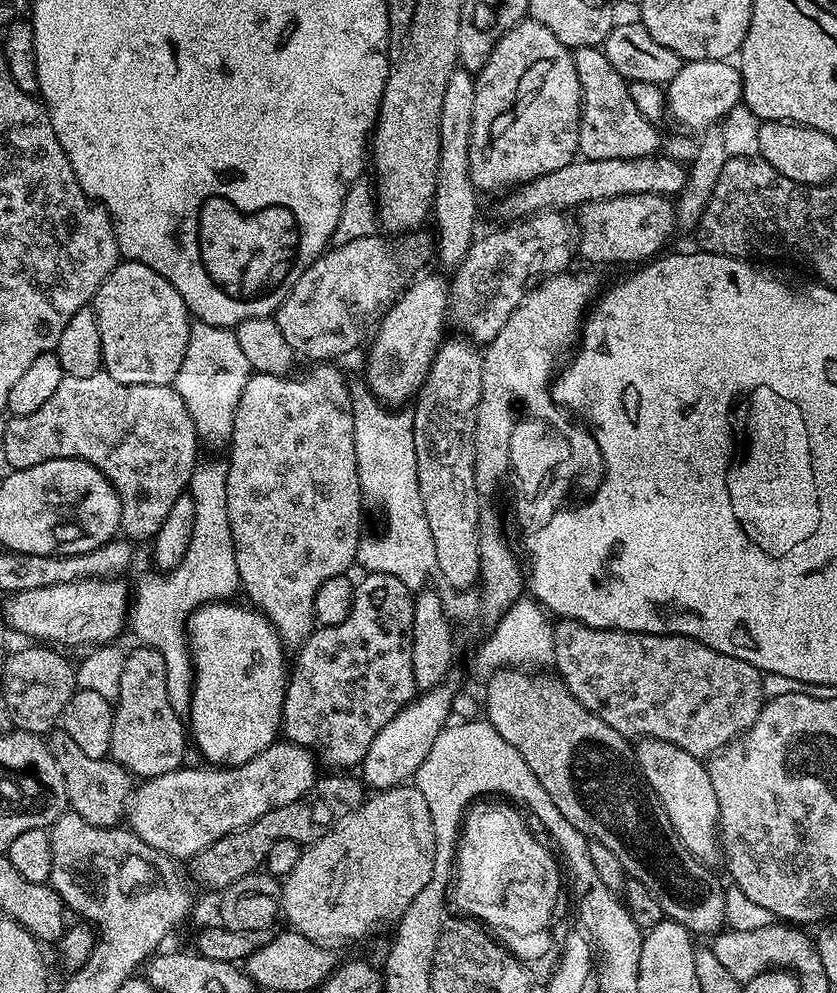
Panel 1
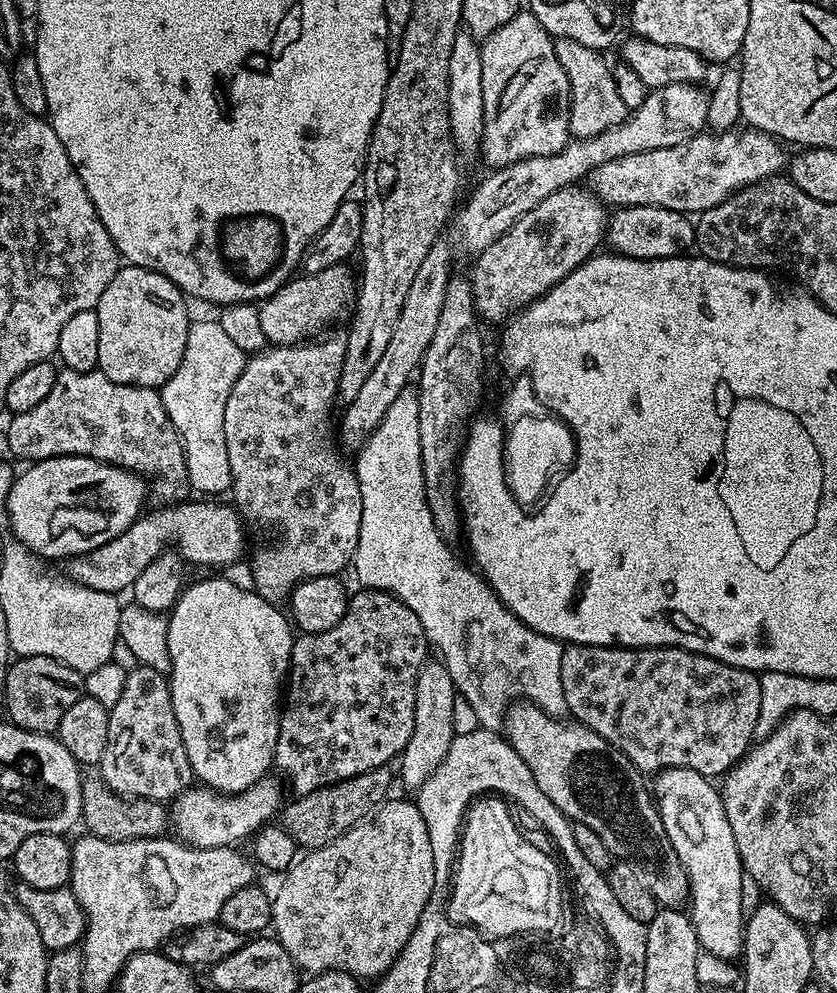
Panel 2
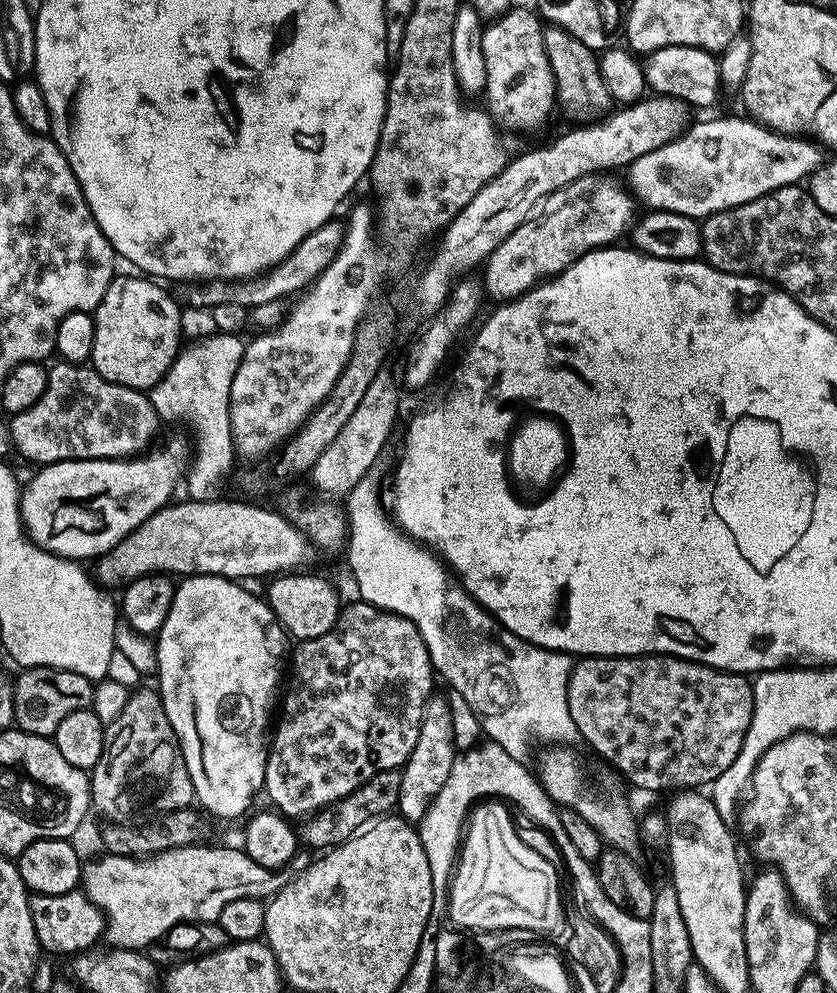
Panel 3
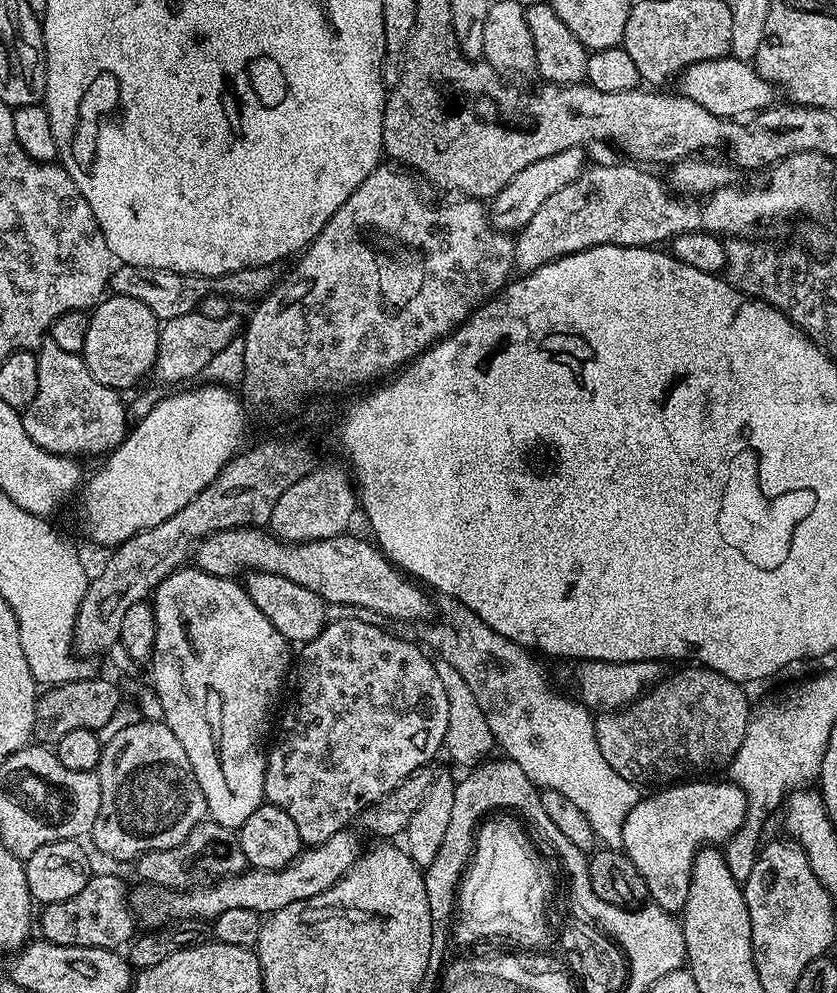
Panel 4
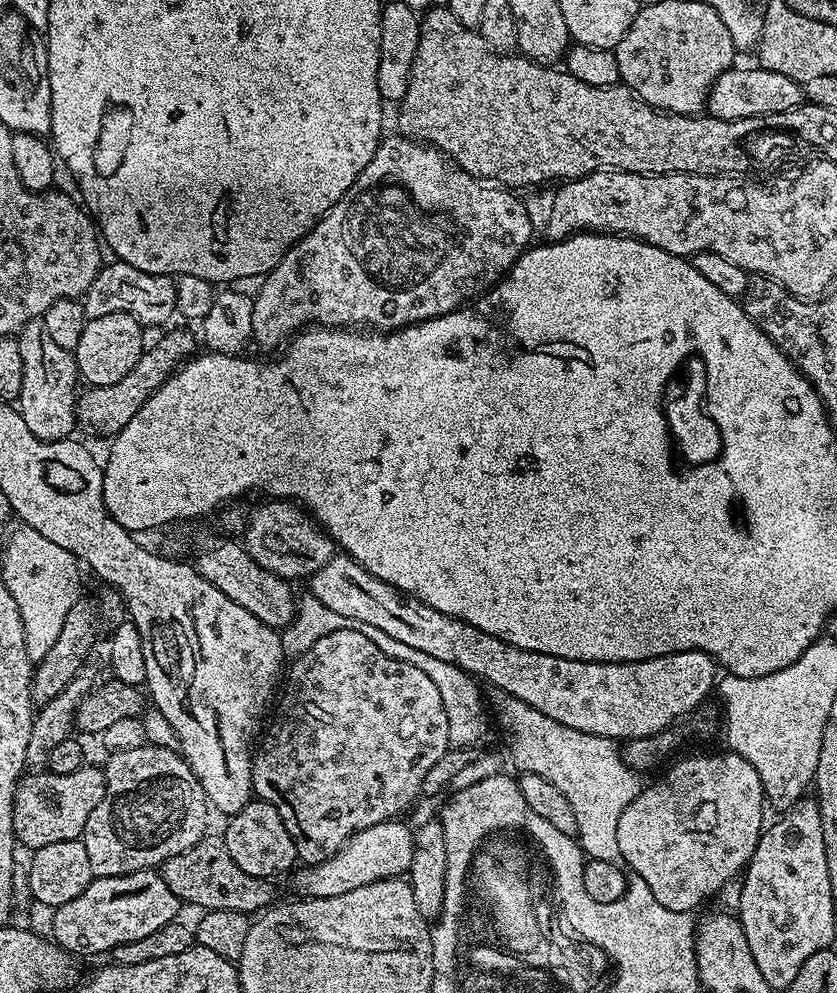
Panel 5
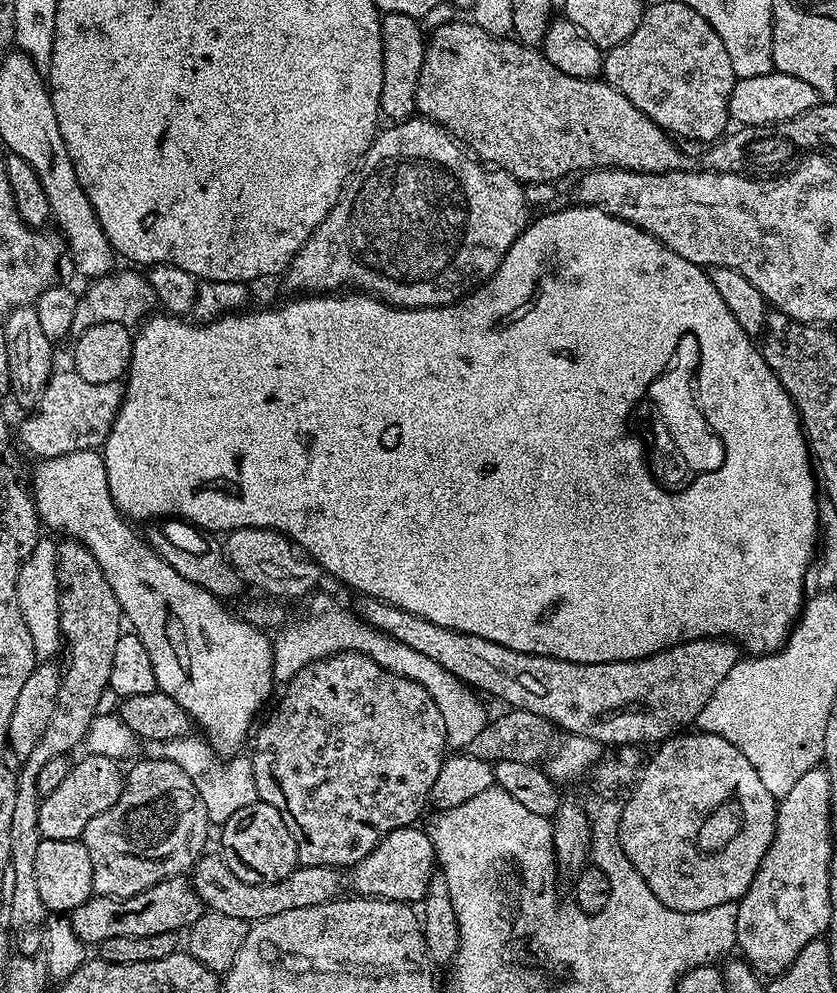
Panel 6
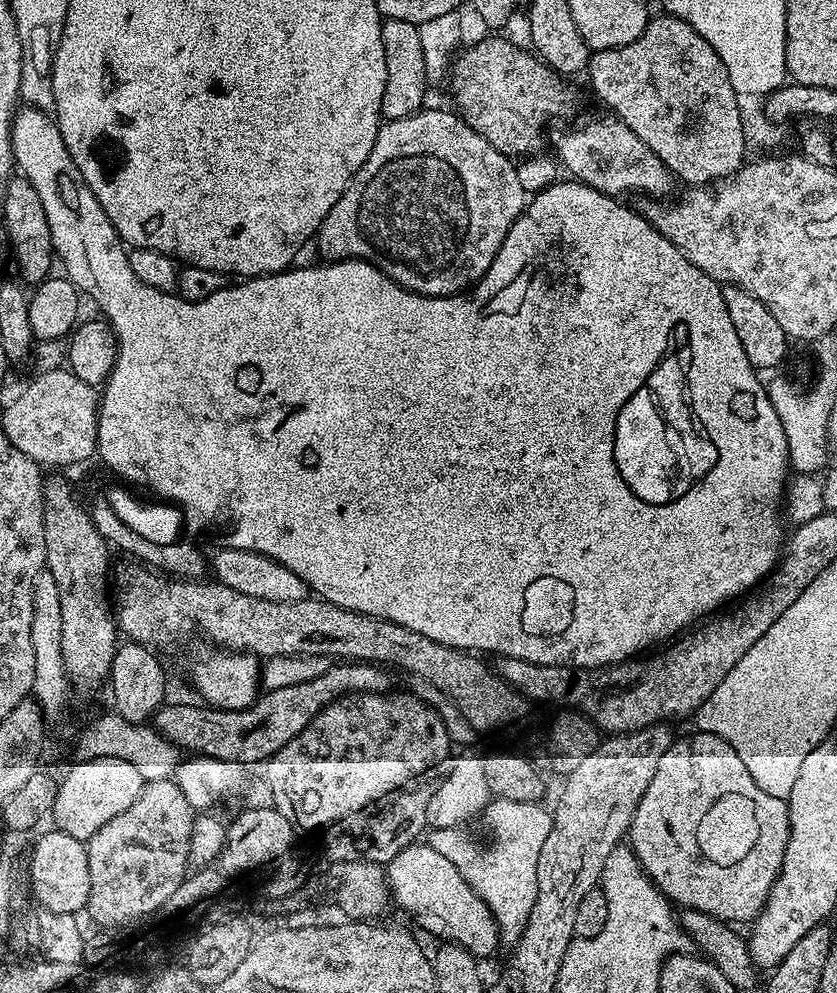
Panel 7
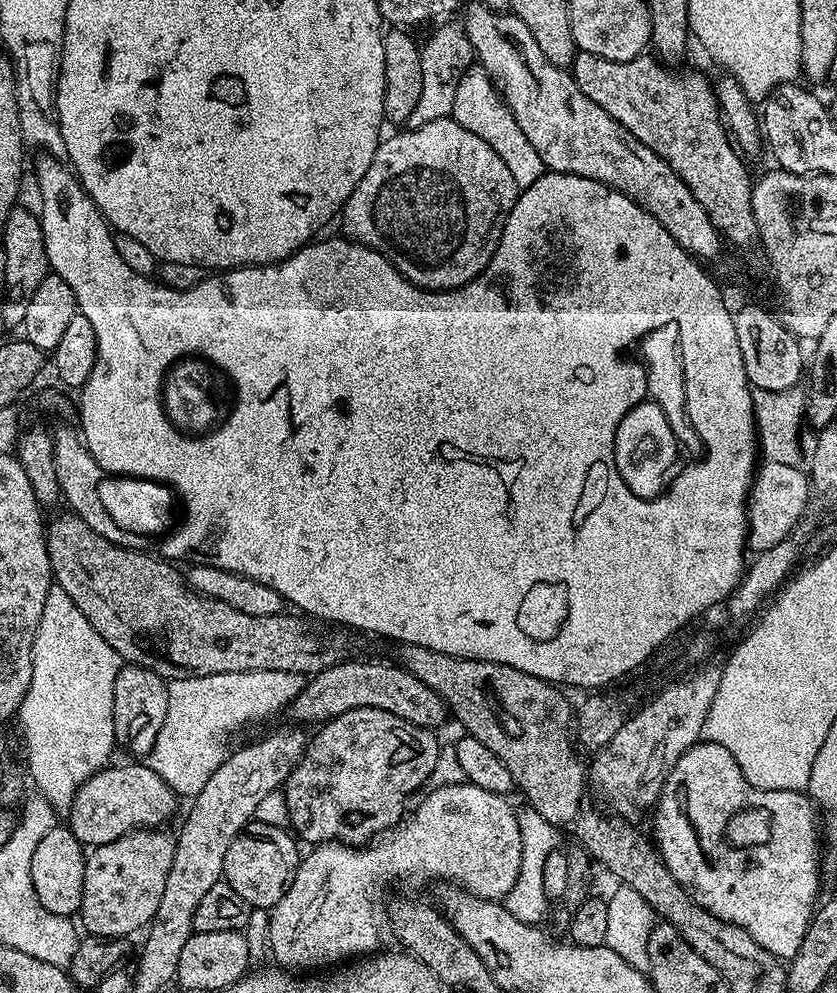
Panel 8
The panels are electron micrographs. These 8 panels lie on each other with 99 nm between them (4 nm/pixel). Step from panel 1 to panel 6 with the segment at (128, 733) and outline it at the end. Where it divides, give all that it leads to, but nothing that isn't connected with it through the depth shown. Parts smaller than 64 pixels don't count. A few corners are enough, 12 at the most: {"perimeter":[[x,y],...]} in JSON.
{"perimeter":[[137,759],[82,837],[97,896],[184,876],[208,840],[190,776]]}

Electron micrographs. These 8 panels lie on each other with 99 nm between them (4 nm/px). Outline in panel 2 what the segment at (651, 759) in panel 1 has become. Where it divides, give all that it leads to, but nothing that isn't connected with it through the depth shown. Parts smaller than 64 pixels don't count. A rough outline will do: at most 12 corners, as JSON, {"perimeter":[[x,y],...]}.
{"perimeter":[[655,773],[700,947],[735,961],[746,877],[721,789]]}

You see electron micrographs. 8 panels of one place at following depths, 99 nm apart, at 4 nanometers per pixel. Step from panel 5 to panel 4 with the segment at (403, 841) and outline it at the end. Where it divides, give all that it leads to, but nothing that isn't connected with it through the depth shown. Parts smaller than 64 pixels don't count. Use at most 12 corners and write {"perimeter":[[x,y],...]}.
{"perimeter":[[352,830],[284,868],[252,868],[209,888],[140,886],[144,926],[271,914],[337,884],[361,852]]}

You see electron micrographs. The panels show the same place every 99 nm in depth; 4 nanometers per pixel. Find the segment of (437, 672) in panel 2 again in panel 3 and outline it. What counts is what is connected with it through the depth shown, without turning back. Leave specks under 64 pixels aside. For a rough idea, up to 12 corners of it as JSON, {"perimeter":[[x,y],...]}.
{"perimeter":[[443,695],[429,696],[400,772],[398,812],[426,814],[458,749]]}

